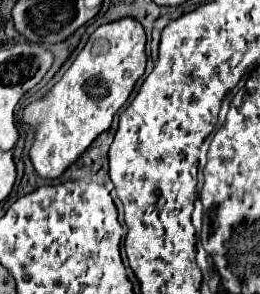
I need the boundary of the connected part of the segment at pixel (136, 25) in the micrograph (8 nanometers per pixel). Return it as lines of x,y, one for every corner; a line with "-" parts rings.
123,17
99,25
91,33
87,45
65,71
61,81
55,83
43,99
23,107
21,121
35,131
29,157
41,177
59,177
99,133
111,127
113,115
127,101
133,85
143,75
145,65
145,31
137,19

